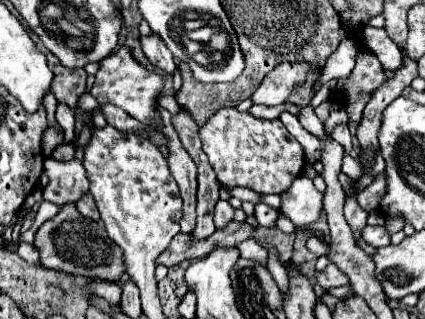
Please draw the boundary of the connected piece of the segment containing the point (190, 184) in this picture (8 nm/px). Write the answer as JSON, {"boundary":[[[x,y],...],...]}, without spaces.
{"boundary":[[[160,107],[160,111],[162,111],[164,127],[158,131],[162,131],[170,139],[170,143],[168,143],[168,149],[170,149],[168,167],[170,167],[170,173],[180,187],[180,197],[184,199],[184,215],[182,215],[180,227],[182,227],[182,233],[190,233],[194,229],[194,223],[196,223],[196,177],[198,177],[198,173],[196,173],[196,165],[190,159],[190,155],[186,155],[178,135],[174,135],[174,127],[170,123],[172,115],[168,111],[164,111],[162,107]]]}

